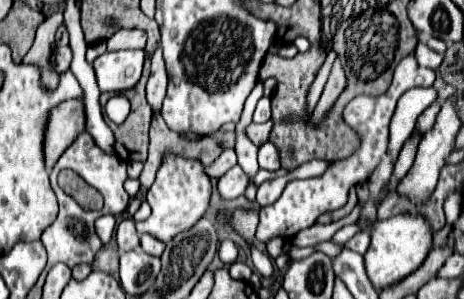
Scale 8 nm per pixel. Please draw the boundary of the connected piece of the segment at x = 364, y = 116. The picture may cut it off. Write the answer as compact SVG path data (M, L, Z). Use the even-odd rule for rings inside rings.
M411 54L397 64L393 82L391 82L391 86L385 94L353 98L343 110L343 120L345 120L347 126L351 126L359 134L359 148L351 156L347 156L343 160L337 160L337 162L331 162L329 168L321 176L307 178L307 180L293 180L291 184L287 184L283 194L277 198L277 202L261 208L257 240L263 242L263 244L269 242L271 238L277 238L277 236L283 236L285 240L291 240L299 230L305 230L305 228L313 226L315 220L321 214L345 206L349 188L365 182L373 174L373 170L387 158L389 122L391 122L393 112L395 112L399 96L413 86L431 86L433 82L435 82L435 72L431 68L419 66L415 62L415 56Z

